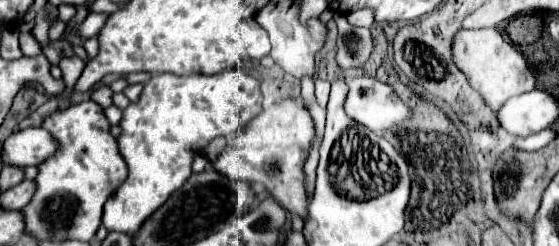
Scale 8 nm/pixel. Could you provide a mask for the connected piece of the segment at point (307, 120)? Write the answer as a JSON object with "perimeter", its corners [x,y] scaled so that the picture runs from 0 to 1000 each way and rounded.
{"perimeter":[[[512,402],[504,419],[487,427],[454,476],[440,516],[433,516],[415,589],[408,589],[390,622],[379,654],[379,679],[411,720],[415,736],[462,736],[469,744],[501,833],[551,833],[540,752],[540,671],[551,638],[551,598],[562,557],[562,500],[547,435],[540,435],[530,402]]]}

